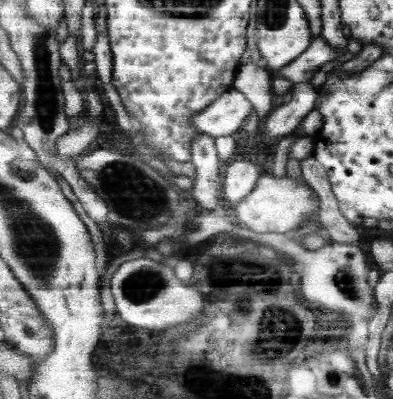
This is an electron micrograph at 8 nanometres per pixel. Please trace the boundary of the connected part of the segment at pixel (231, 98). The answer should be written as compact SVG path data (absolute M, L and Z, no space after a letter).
M234 88L213 102L204 113L197 114L194 124L202 133L215 138L229 136L241 130L253 110L256 109L251 99L243 91Z

